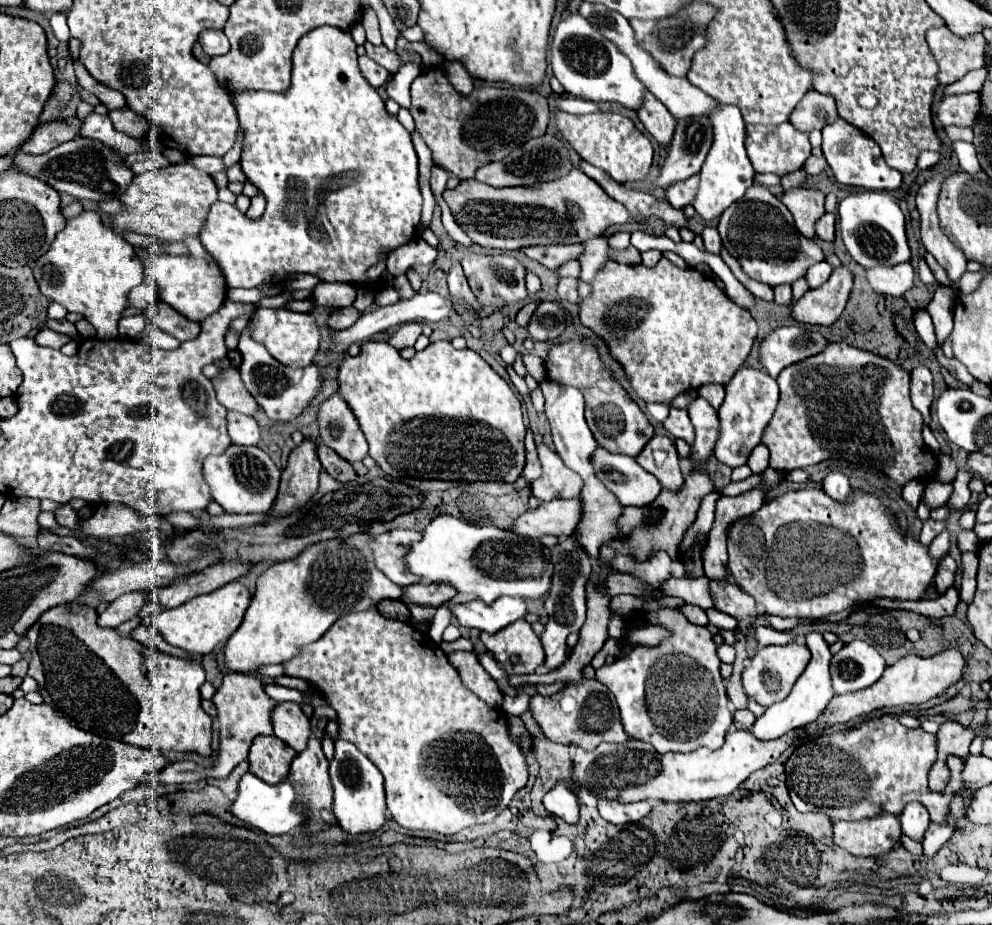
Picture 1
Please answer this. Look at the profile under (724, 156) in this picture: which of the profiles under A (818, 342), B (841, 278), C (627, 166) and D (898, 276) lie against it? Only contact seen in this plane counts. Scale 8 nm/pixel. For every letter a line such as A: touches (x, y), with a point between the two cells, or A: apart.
A: apart
B: apart
C: apart
D: apart

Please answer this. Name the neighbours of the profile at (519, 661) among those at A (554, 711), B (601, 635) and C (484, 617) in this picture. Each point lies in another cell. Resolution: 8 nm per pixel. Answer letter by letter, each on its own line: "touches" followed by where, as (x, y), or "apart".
A: apart
B: touches (524, 674)
C: touches (501, 628)

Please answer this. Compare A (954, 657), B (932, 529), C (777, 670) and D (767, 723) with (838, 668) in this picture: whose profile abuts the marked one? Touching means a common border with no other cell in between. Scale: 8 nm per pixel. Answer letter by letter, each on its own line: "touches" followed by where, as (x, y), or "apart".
A: touches (862, 688)
B: apart
C: apart
D: touches (830, 676)

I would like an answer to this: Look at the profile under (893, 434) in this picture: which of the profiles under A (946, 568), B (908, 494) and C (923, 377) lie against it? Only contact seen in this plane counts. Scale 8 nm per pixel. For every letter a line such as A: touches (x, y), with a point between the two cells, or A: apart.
A: apart
B: touches (913, 479)
C: touches (912, 403)

